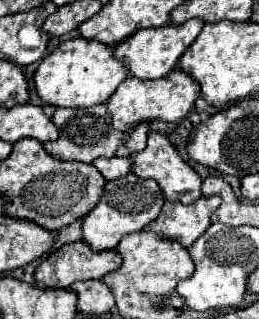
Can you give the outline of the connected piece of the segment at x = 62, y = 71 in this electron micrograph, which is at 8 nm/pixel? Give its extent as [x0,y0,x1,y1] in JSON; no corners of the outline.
[34,38,130,108]

